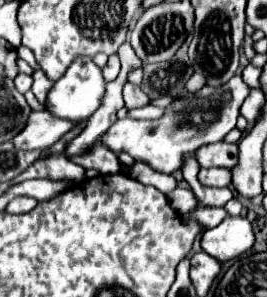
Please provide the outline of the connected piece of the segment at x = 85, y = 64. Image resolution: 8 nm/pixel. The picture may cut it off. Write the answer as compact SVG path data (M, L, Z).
M76 58L66 74L54 82L54 86L48 92L48 104L44 104L44 108L64 120L72 120L72 122L84 122L88 120L88 116L92 116L92 112L96 112L96 108L100 106L100 100L104 98L104 76L102 70L92 62L92 58Z

